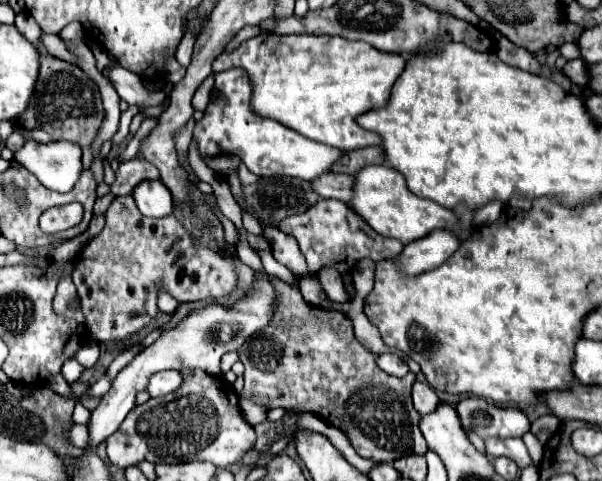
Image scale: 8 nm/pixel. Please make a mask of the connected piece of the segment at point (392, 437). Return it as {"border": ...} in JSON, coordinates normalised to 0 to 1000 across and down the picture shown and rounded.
{"border":[[[455,580],[455,597],[468,601],[465,634],[458,638],[458,651],[452,659],[452,672],[439,684],[419,696],[415,705],[415,730],[399,726],[399,751],[405,755],[405,817],[429,830],[425,838],[452,850],[452,846],[495,846],[498,854],[515,854],[532,863],[532,871],[545,875],[548,884],[571,896],[591,933],[591,942],[605,954],[618,958],[641,958],[651,963],[654,954],[674,950],[678,942],[704,946],[711,938],[708,913],[694,888],[698,863],[684,842],[684,800],[691,792],[688,775],[678,775],[671,788],[651,784],[638,775],[625,746],[628,738],[608,730],[585,692],[585,667],[568,655],[565,647],[542,647],[525,634],[515,634],[502,622],[502,609],[482,593],[468,593]]]}

